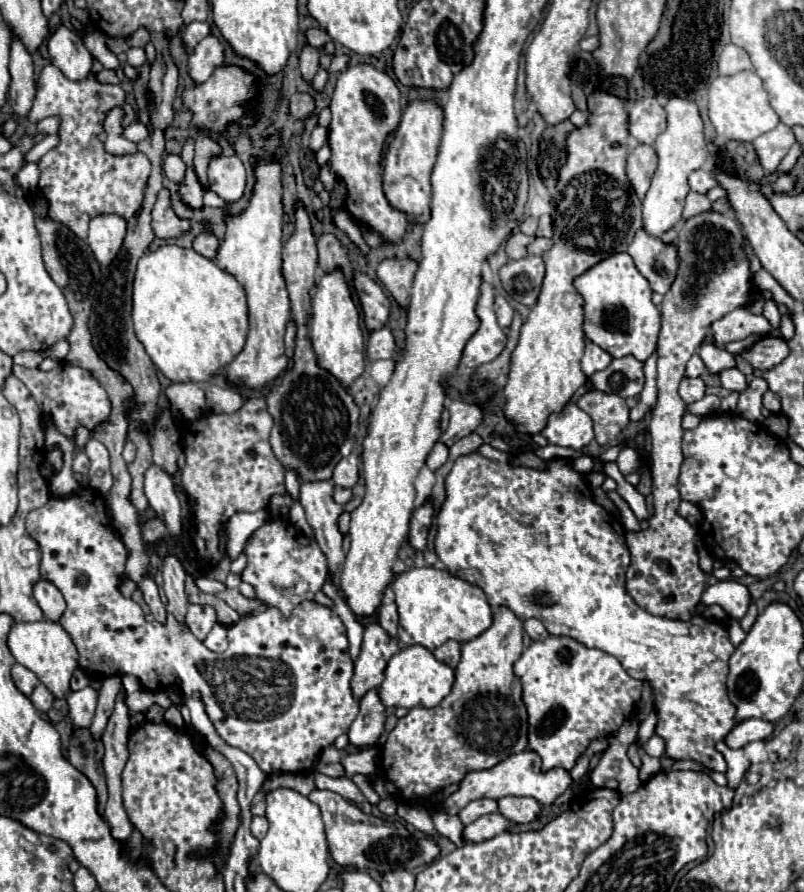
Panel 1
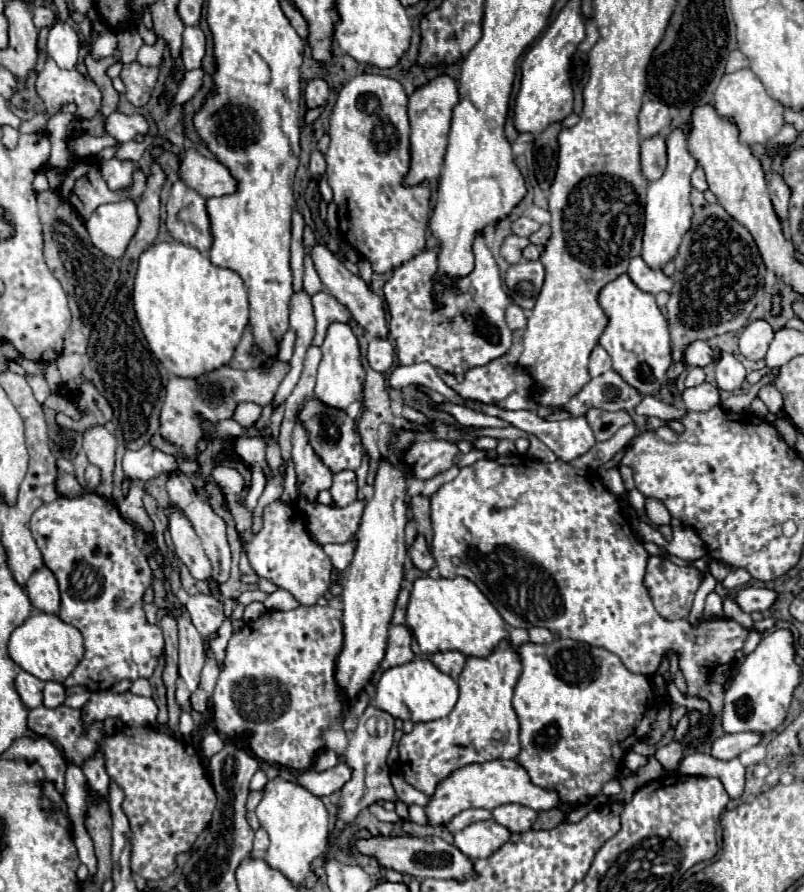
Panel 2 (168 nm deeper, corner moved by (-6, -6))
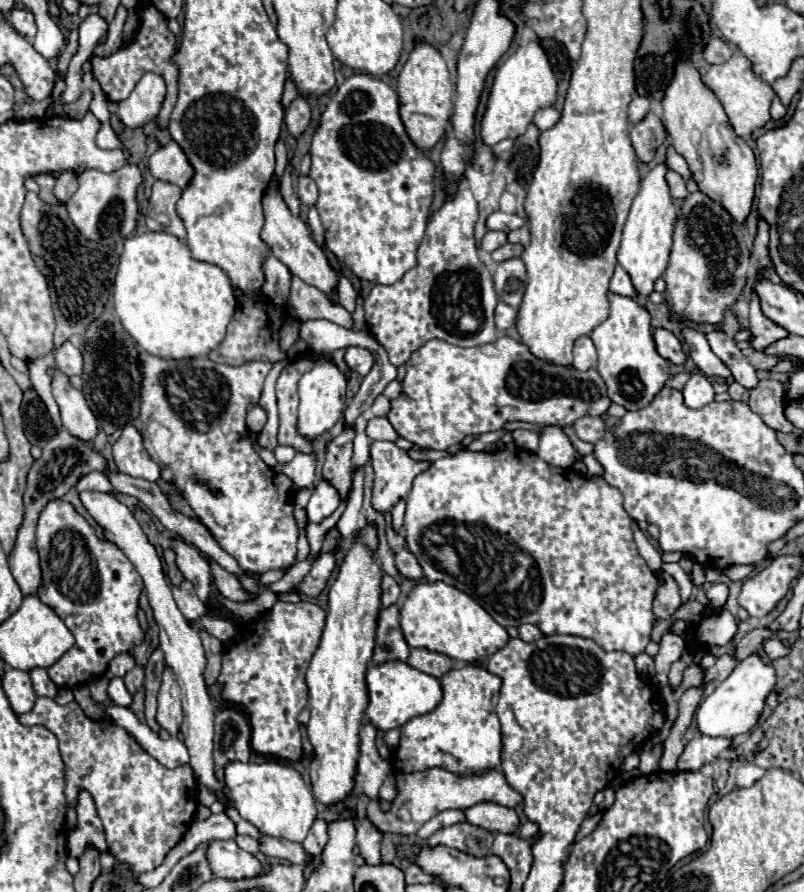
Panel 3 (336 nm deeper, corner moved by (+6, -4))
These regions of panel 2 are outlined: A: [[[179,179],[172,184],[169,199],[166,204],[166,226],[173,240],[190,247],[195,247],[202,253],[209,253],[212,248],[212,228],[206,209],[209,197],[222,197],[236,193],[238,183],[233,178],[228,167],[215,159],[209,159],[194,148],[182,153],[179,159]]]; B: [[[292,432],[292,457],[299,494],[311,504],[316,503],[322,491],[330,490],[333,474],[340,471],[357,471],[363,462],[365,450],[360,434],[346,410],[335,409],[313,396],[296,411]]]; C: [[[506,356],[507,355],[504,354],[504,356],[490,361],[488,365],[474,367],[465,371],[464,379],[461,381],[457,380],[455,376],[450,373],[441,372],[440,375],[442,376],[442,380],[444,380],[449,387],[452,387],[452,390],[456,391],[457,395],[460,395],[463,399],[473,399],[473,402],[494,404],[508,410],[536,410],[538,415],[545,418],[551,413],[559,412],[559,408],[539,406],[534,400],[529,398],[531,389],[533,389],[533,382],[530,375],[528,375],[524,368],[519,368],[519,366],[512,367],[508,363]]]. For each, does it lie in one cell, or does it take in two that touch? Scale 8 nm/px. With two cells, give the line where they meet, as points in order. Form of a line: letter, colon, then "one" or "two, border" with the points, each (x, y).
A: two, border (179, 179), (193, 189), (206, 199)
B: two, border (296, 423), (307, 433), (308, 441), (315, 454), (333, 473)
C: one

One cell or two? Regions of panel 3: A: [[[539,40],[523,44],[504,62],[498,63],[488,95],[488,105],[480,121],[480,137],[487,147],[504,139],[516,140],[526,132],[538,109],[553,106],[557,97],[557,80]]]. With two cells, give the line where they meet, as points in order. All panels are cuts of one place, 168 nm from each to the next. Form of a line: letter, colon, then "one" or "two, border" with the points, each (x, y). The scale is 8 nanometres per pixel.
A: one

